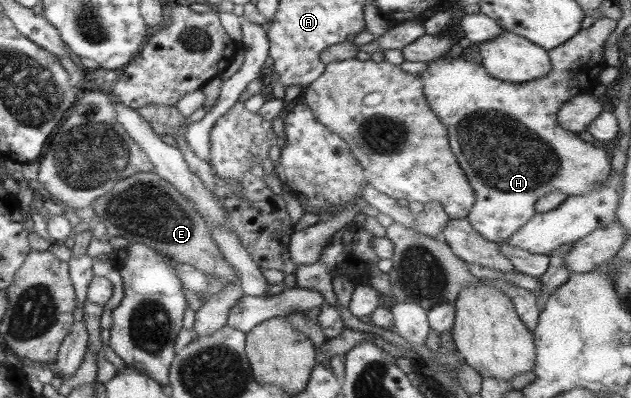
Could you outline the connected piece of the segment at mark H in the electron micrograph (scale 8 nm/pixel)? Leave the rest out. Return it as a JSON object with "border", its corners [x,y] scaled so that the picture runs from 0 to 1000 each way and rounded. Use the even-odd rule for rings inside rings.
{"border":[[[954,43],[927,75],[914,75],[899,106],[870,128],[870,183],[845,204],[797,206],[775,191],[762,161],[739,153],[731,138],[712,146],[708,136],[677,156],[674,176],[662,188],[674,254],[699,312],[705,314],[715,384],[750,475],[750,518],[737,553],[764,598],[797,611],[846,543],[848,505],[854,495],[876,477],[899,492],[921,492],[959,457],[965,442],[967,379],[946,372],[918,349],[913,334],[889,322],[883,314],[880,286],[889,256],[908,246],[911,236],[932,236],[948,211],[946,188],[964,158],[962,101],[975,63],[975,50]]]}

